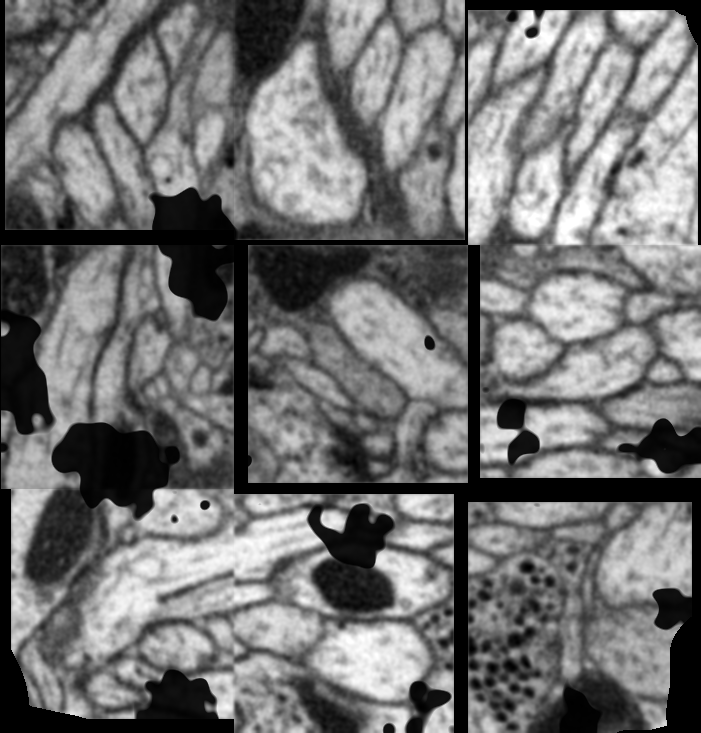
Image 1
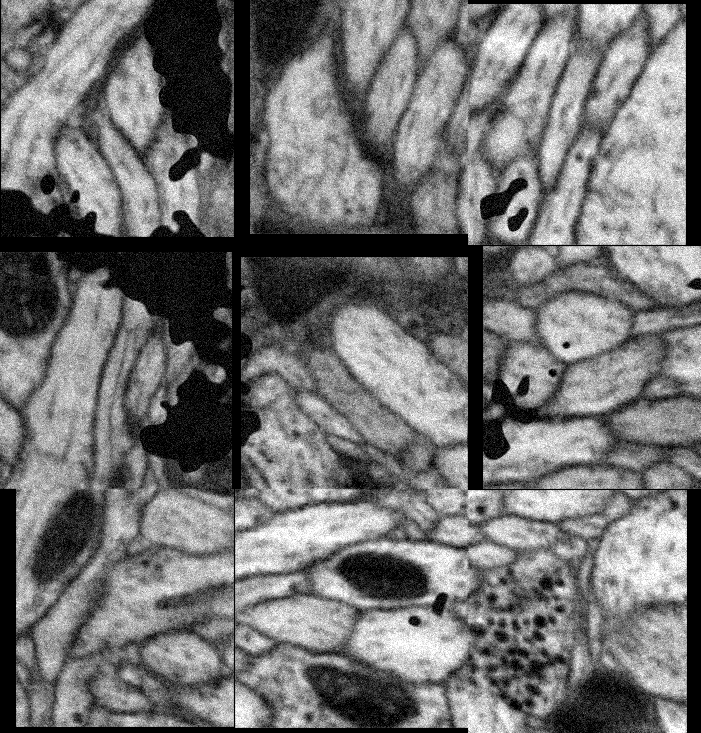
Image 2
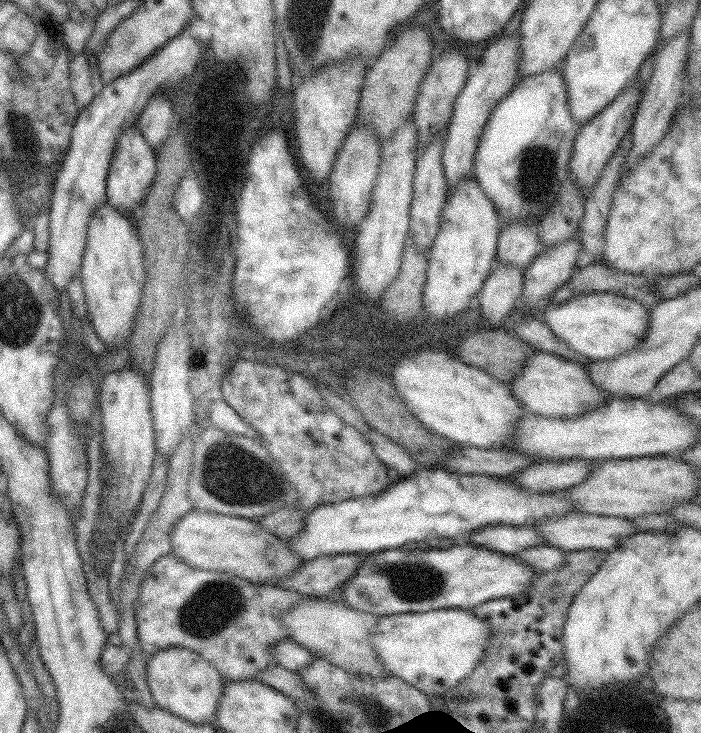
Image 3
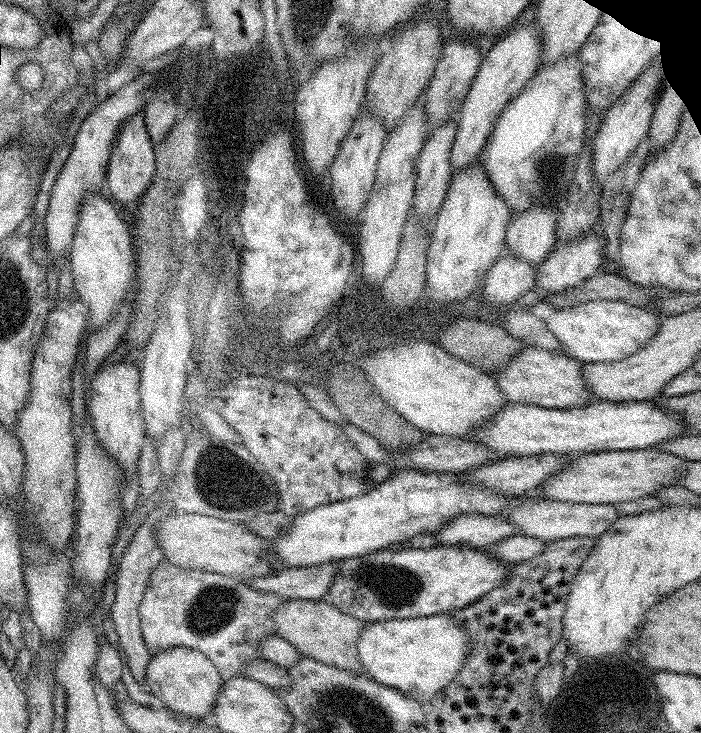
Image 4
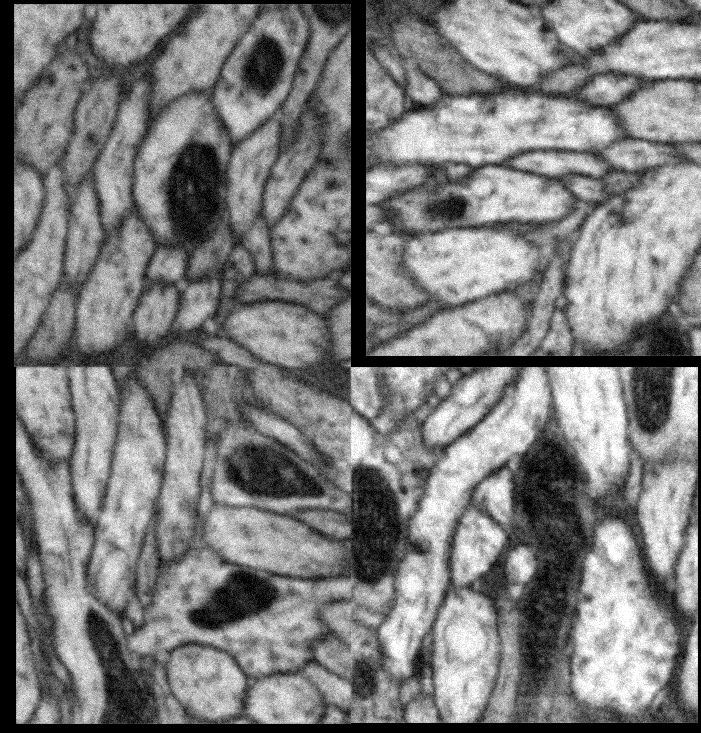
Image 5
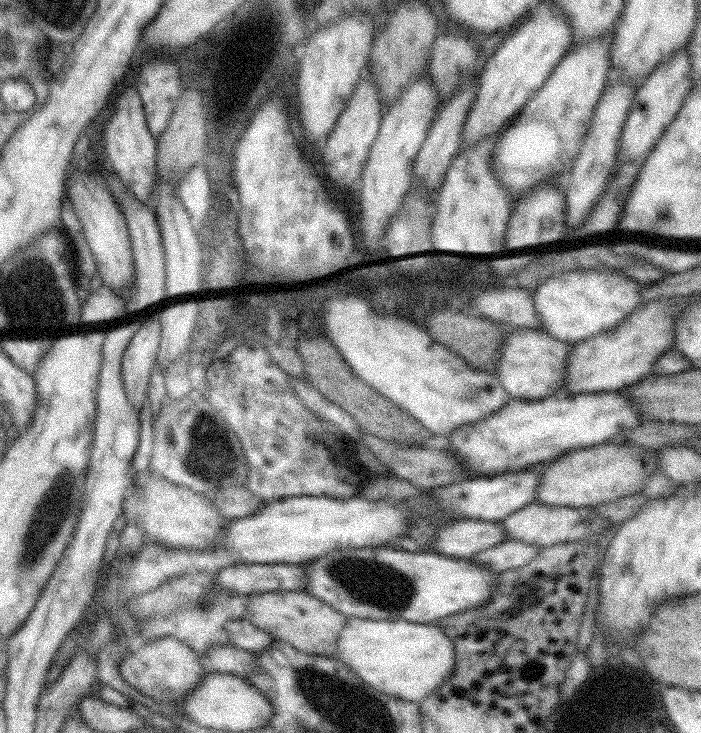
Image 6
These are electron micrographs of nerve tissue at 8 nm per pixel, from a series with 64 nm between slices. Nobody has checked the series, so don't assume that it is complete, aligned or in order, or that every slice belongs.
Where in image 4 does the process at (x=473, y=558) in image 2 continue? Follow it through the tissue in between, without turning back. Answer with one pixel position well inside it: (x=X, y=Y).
(x=517, y=548)

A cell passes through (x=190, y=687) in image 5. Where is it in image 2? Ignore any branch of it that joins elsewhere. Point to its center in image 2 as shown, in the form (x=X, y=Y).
(x=184, y=659)

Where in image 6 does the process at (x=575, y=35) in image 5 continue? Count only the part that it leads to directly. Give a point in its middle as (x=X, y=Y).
(x=532, y=365)

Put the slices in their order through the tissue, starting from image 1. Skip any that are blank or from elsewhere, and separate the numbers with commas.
1, 2, 6, 4, 3, 5

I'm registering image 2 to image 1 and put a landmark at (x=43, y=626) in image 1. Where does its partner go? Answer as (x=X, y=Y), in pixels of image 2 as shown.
(x=38, y=626)

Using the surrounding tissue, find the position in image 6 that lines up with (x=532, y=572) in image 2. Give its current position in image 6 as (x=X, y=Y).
(x=542, y=567)

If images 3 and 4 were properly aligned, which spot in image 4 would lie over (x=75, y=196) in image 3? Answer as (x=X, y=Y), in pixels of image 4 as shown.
(x=72, y=193)

